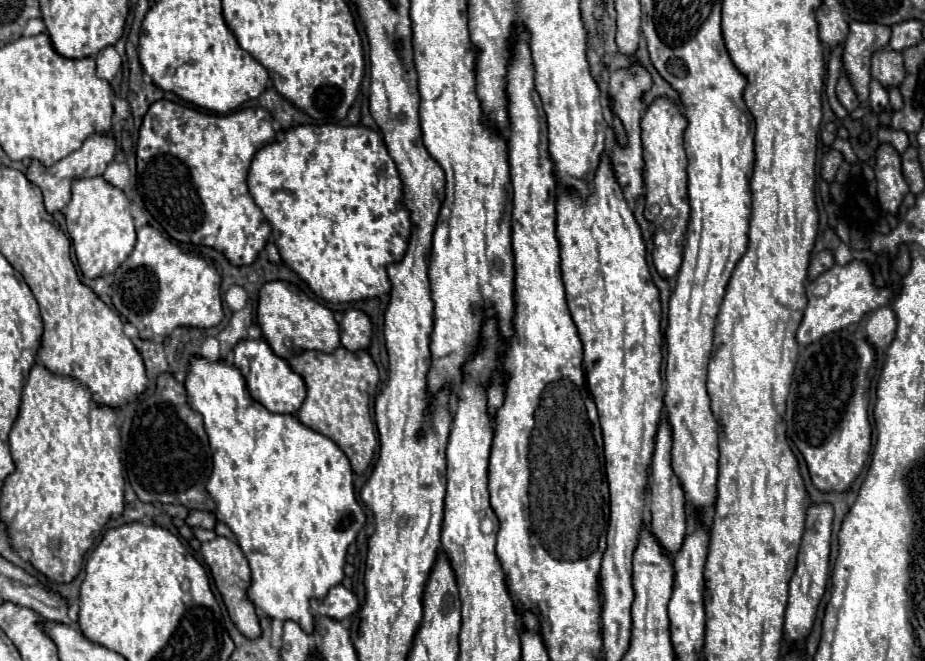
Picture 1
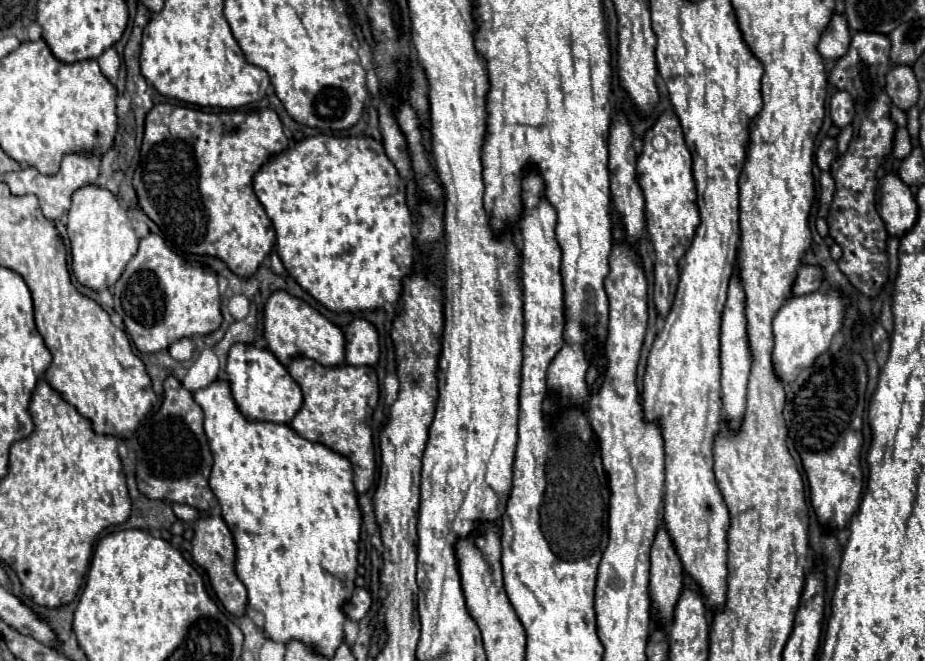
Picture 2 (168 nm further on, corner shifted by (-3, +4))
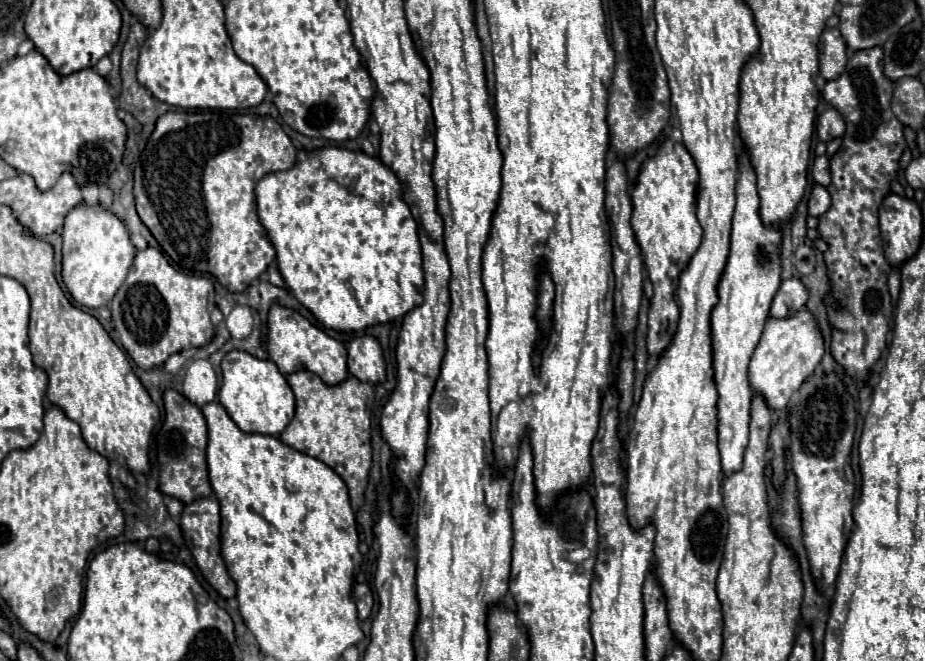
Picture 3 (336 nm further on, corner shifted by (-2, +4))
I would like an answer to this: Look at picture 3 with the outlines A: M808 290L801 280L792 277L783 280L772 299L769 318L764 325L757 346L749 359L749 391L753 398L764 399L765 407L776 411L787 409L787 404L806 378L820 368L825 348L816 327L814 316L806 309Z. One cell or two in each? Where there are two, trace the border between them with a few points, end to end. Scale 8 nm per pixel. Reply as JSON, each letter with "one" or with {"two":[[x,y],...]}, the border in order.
{"A":{"two":[[805,307],[787,317],[769,317]]}}

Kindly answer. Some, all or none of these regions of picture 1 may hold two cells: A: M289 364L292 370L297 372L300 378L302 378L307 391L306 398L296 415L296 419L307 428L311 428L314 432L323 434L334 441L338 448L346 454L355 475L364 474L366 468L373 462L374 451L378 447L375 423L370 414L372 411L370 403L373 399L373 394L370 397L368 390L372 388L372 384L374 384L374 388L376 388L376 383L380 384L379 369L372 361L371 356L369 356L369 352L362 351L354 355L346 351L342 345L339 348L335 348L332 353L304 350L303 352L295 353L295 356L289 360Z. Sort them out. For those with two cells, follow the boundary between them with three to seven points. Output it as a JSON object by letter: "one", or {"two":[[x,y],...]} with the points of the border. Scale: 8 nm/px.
{"A":"one"}

